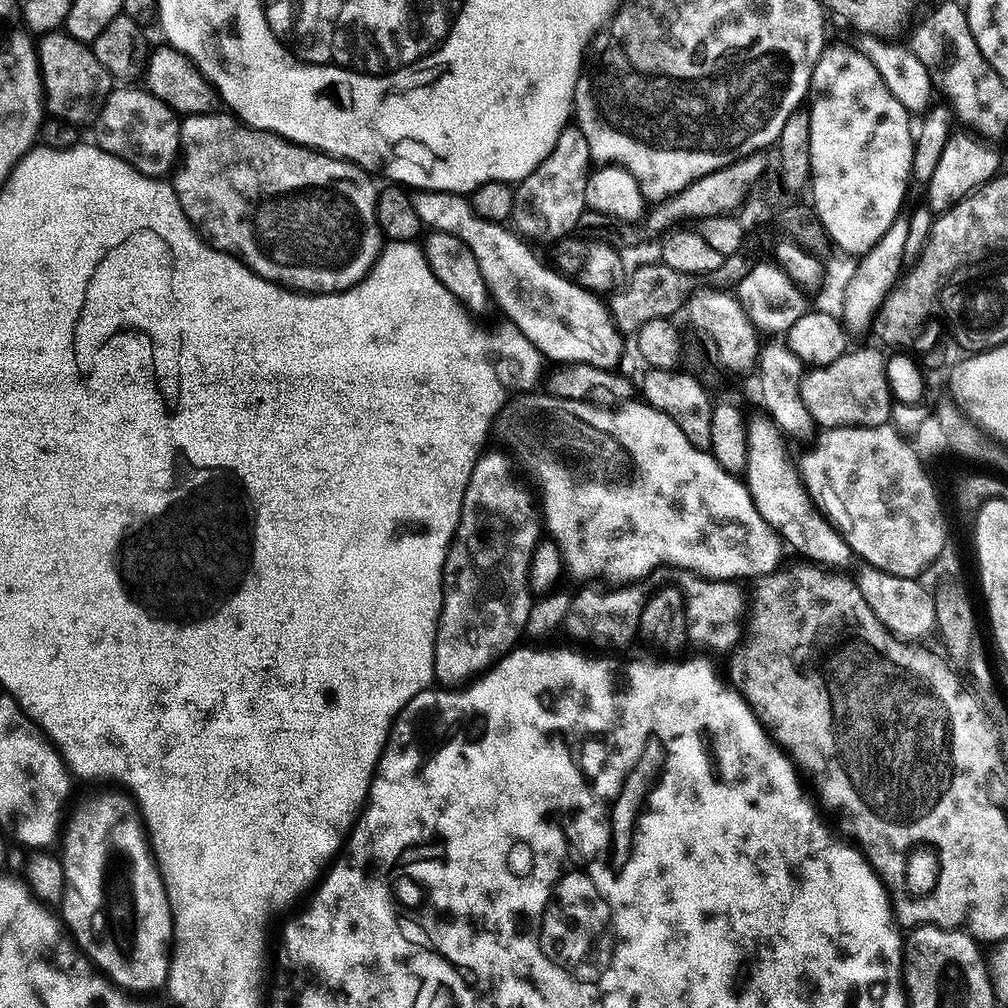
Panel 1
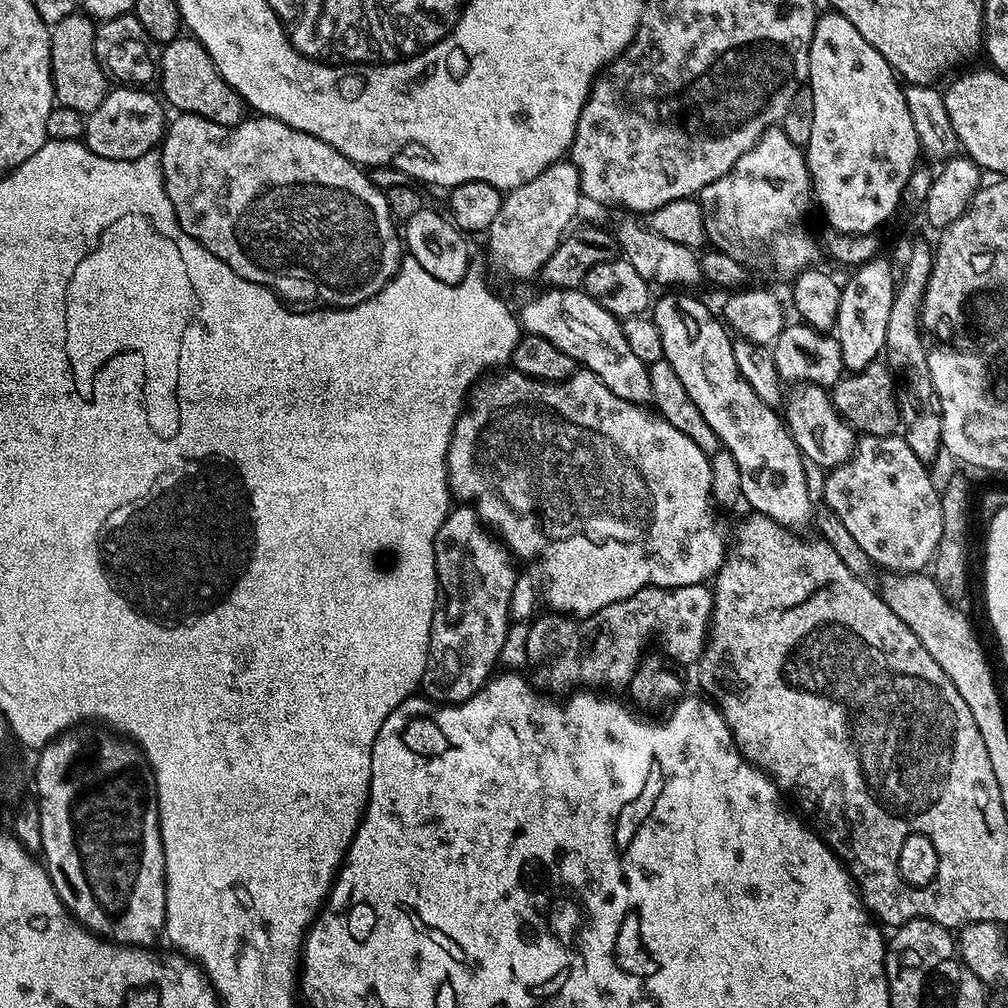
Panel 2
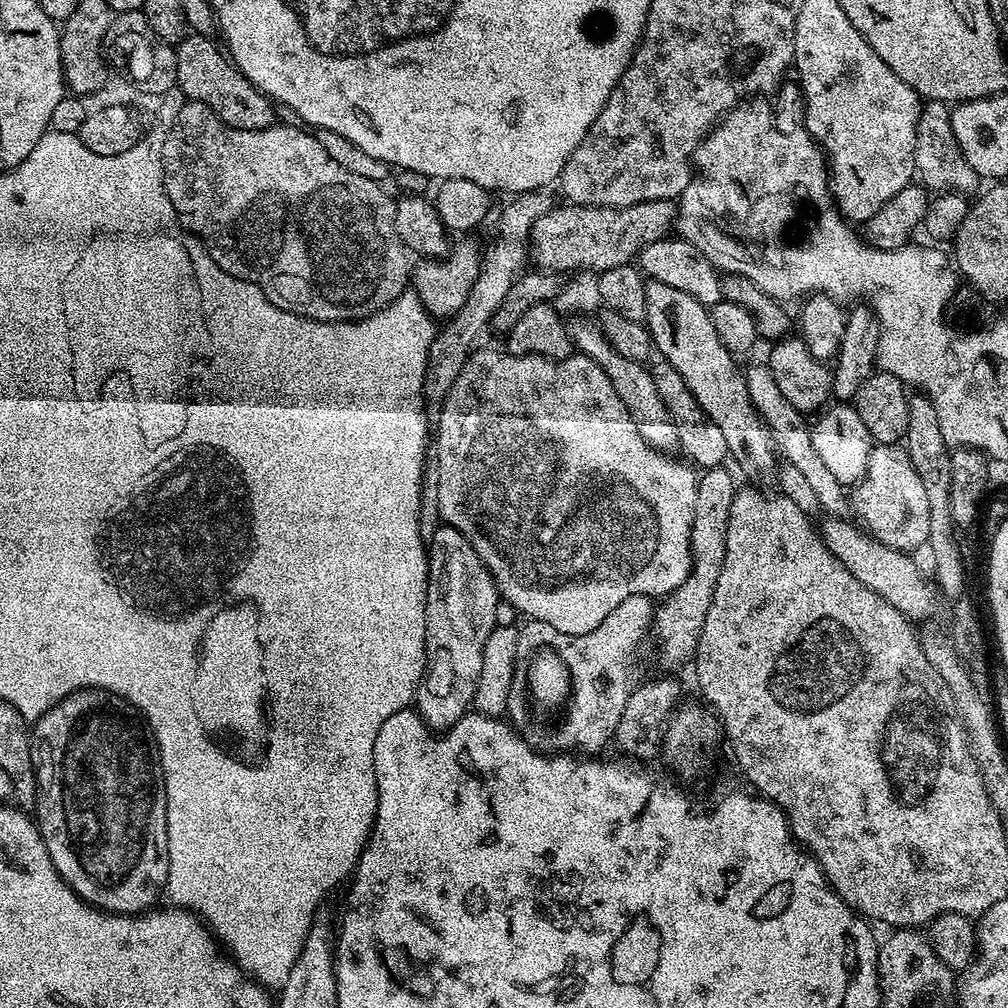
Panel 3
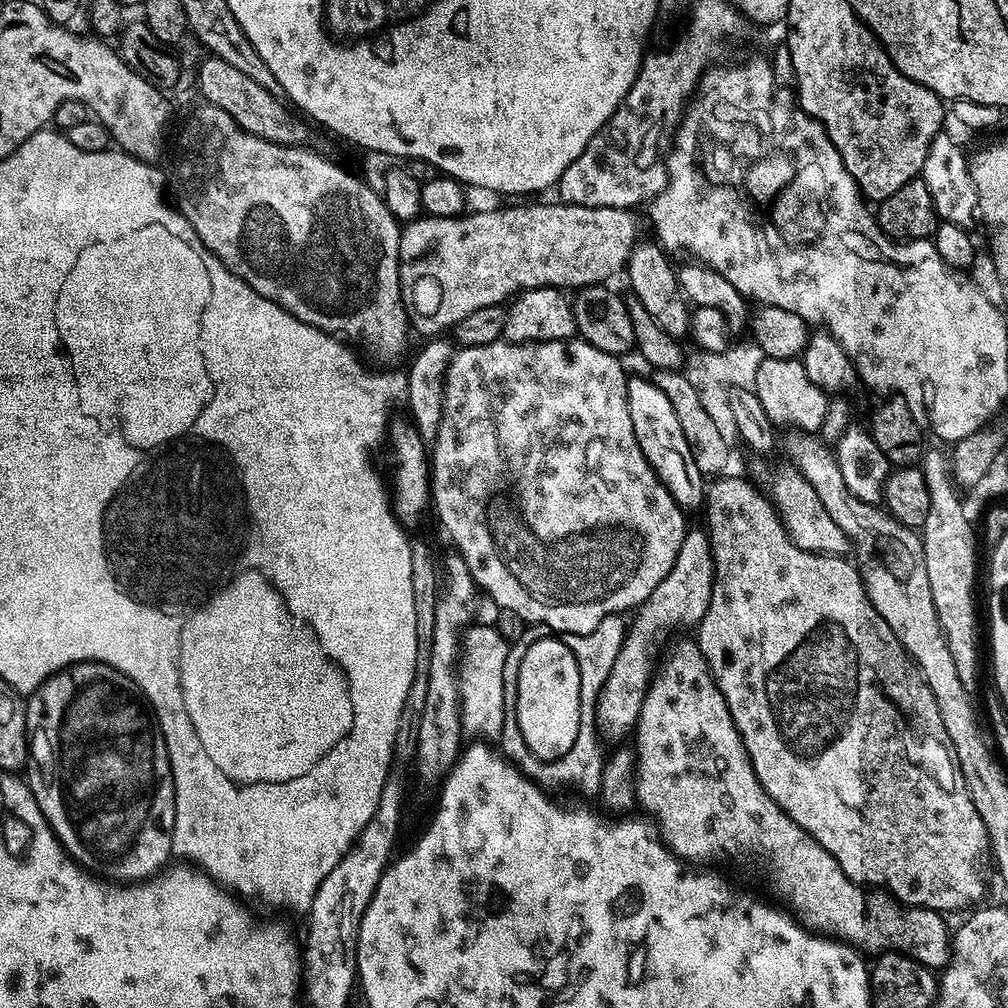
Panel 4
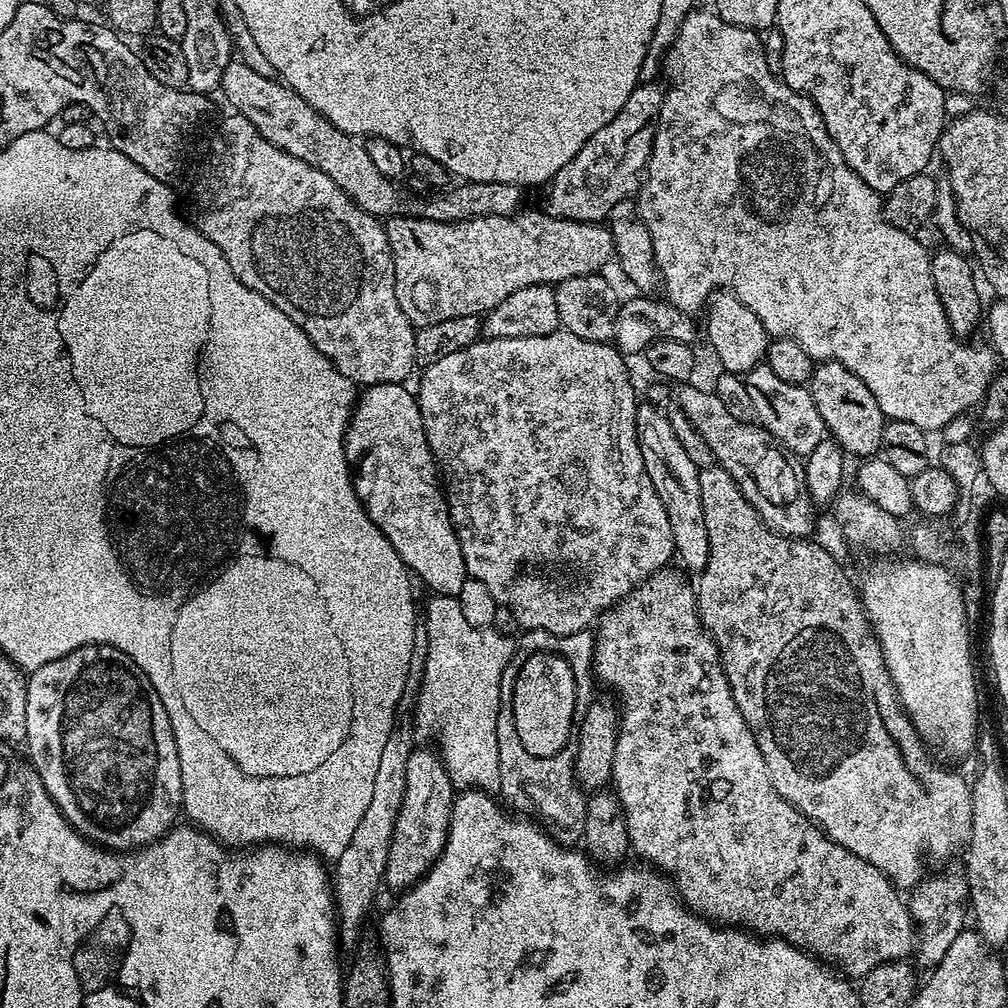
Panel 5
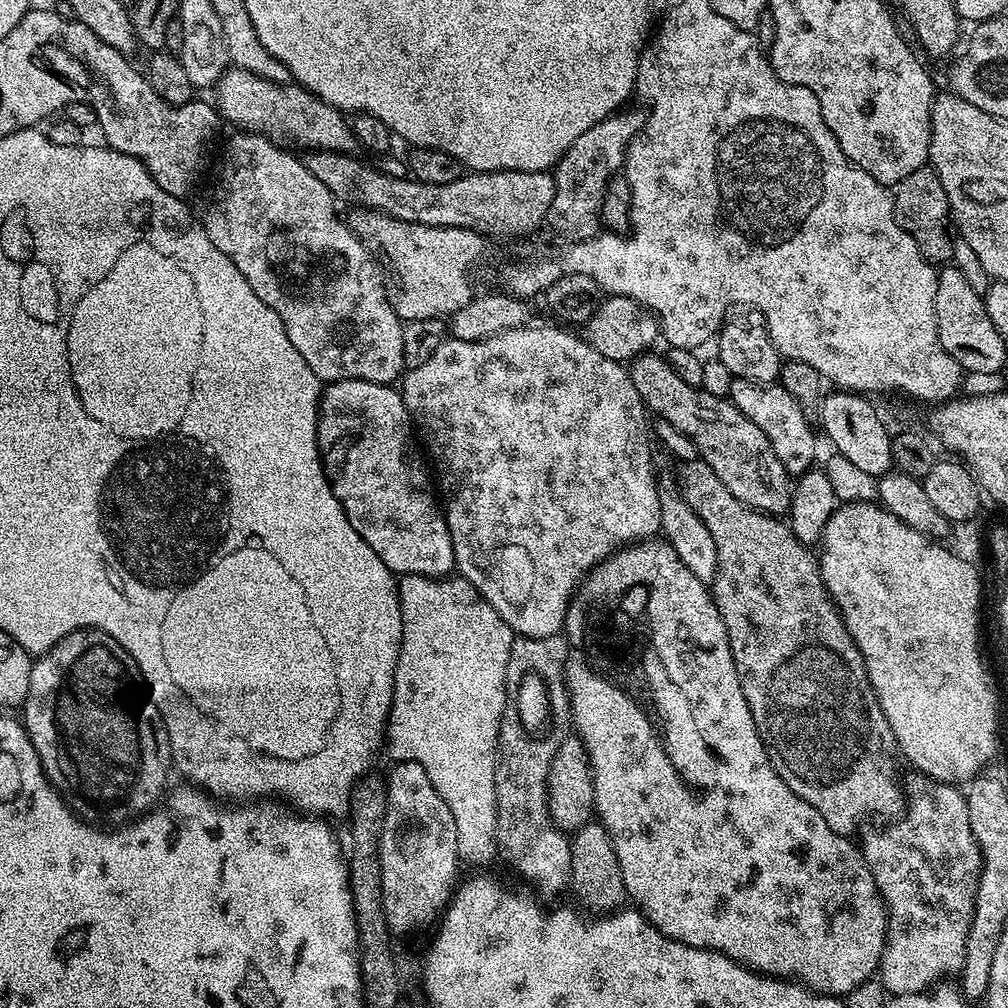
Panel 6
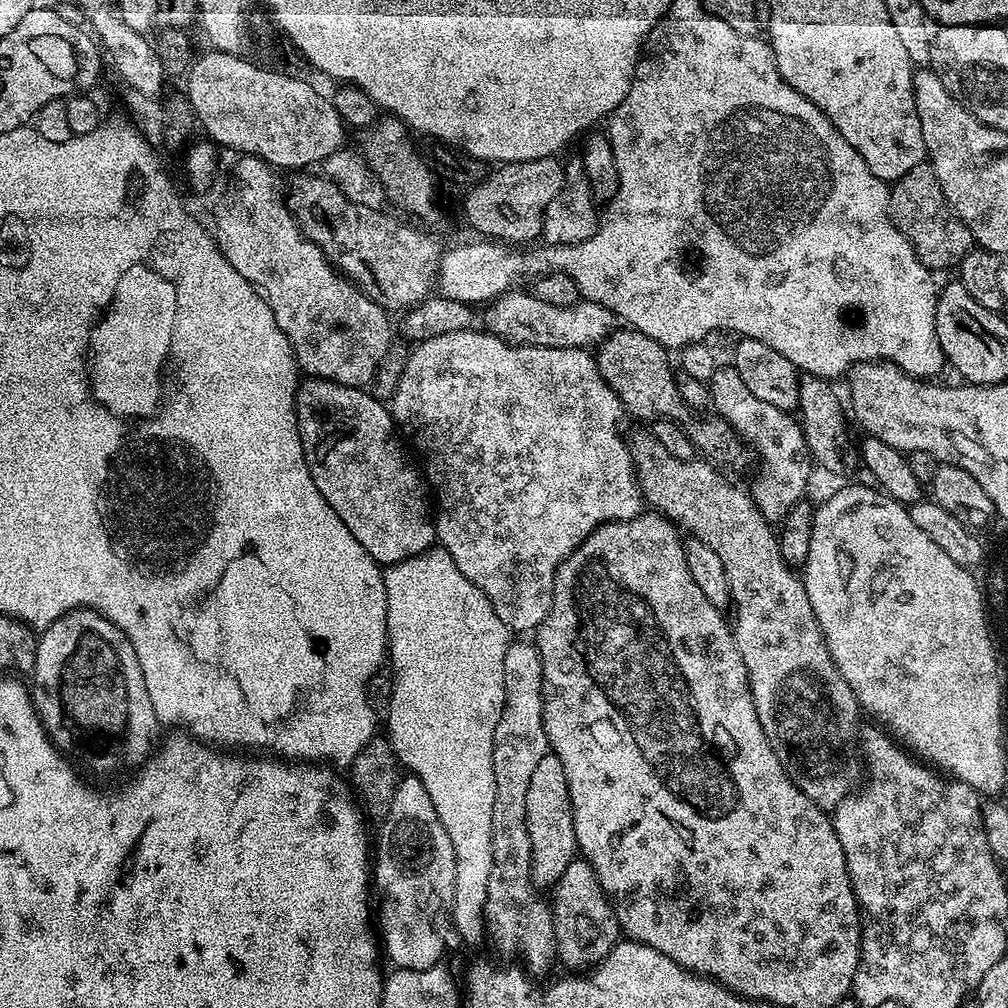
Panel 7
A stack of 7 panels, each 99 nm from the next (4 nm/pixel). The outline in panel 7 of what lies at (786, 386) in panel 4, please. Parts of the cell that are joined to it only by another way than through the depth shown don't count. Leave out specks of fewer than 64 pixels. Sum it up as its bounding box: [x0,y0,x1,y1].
[707,366,814,521]

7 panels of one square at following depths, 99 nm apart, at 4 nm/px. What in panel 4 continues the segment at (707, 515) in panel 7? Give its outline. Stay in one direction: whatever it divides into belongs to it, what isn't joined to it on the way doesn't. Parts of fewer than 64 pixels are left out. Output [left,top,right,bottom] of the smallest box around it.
[694,475,990,914]

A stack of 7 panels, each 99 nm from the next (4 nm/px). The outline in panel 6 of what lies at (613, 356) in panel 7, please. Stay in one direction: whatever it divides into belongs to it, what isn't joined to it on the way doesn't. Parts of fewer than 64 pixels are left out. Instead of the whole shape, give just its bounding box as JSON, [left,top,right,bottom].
[630,355,794,517]

